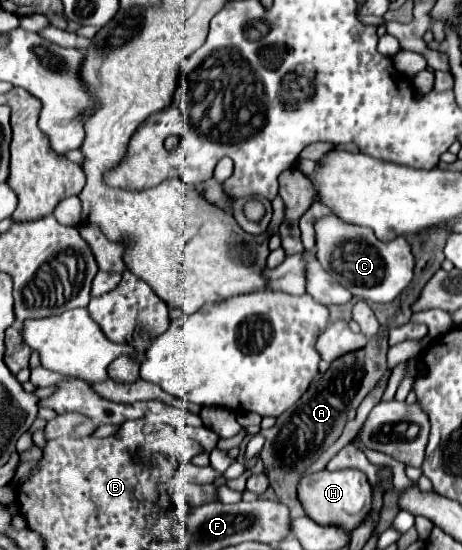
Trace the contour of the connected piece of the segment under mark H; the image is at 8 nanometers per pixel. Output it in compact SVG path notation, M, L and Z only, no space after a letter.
M343 469L343 471L317 471L299 483L299 501L305 513L319 525L327 527L341 527L345 533L357 529L367 515L373 511L373 487L359 473L357 469Z

